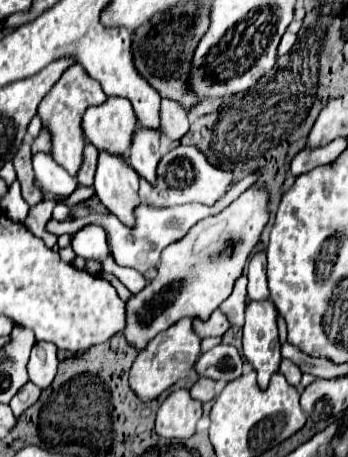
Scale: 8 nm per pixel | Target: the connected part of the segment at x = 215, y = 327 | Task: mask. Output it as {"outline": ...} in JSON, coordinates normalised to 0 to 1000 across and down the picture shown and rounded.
{"outline":[[[618,676],[612,689],[595,702],[560,698],[555,716],[560,716],[572,737],[635,737],[664,716],[664,707],[658,707],[658,698],[647,694],[647,685],[635,676]]]}

